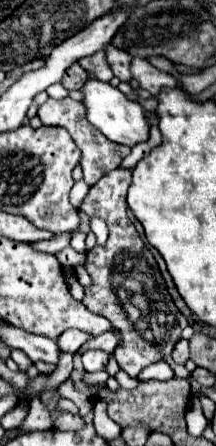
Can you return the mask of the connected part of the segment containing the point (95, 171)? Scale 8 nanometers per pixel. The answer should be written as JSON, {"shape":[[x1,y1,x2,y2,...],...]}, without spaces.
{"shape":[[69,96,63,98,63,100,49,98,45,104,39,106,37,116,41,118,41,122,43,122,45,126,61,126,61,128,65,128,65,130,71,134,71,138,75,140,77,148,81,150,81,162,79,162,79,164,81,164,81,168,83,168,83,180,85,180,89,186,93,186,93,184,95,184,101,176,105,176,109,170,115,170,115,168,119,166,119,162,131,152,131,148,111,142,111,140,105,138,97,128,93,128,93,126,87,122,87,118,85,118,85,108,83,108,83,104,77,102,77,100,71,100]]}

